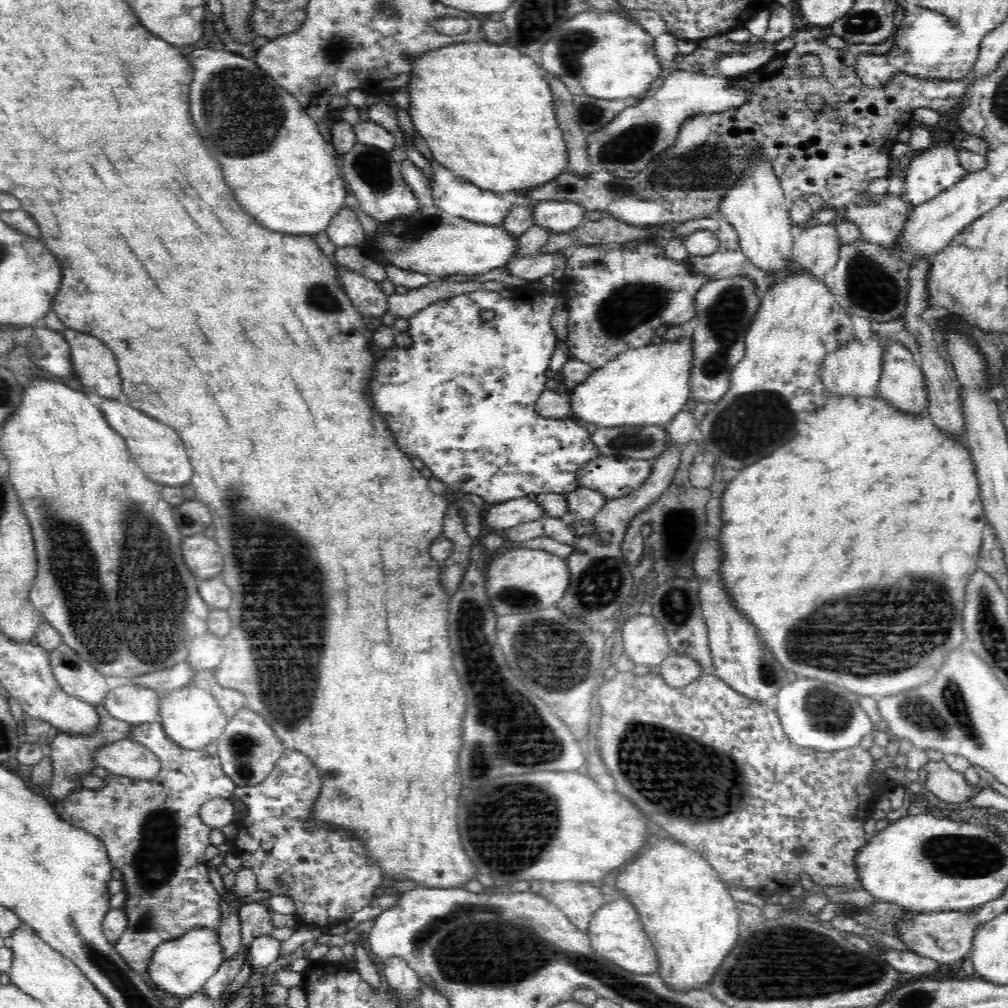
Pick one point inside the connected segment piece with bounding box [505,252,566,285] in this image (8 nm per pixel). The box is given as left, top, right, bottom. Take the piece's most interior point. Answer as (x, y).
(532, 268)

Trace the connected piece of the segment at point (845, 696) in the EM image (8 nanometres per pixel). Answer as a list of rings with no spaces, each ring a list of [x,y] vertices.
[[[796,677],[791,683],[786,681],[786,684],[777,692],[773,707],[790,742],[797,744],[798,747],[810,747],[822,752],[834,752],[855,747],[866,734],[871,734],[877,727],[867,712],[864,712],[864,709],[858,704],[858,696],[854,692],[828,681],[808,677]]]

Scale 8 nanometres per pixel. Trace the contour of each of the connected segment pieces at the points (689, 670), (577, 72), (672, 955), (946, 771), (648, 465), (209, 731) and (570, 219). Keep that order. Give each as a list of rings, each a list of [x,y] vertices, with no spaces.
[[[671,651],[657,667],[660,675],[674,688],[680,688],[698,679],[704,672],[698,661]]]
[[[624,8],[616,13],[594,10],[574,16],[563,24],[553,40],[544,44],[541,51],[542,70],[560,80],[574,96],[594,96],[606,100],[628,99],[645,93],[655,80],[661,78],[662,71],[654,50],[654,38],[640,25],[636,25],[631,10]]]
[[[664,838],[658,846],[648,848],[643,855],[628,864],[628,868],[622,868],[616,886],[638,912],[646,935],[657,954],[656,974],[662,977],[667,988],[676,992],[702,991],[707,988],[717,976],[716,972],[724,960],[731,954],[743,929],[737,901],[730,897],[727,884],[722,882],[716,870],[690,847],[671,838]]]
[[[944,760],[928,761],[926,776],[924,787],[936,798],[950,804],[960,804],[973,799],[980,790],[989,787],[984,780],[979,781],[975,787],[968,785],[964,773],[952,769]]]
[[[601,454],[584,467],[579,468],[579,487],[592,488],[607,499],[621,498],[635,492],[652,472],[653,462]]]
[[[192,685],[168,691],[163,694],[159,703],[159,722],[164,732],[174,742],[188,750],[201,749],[216,744],[229,721],[210,692],[204,692]]]
[[[542,200],[534,205],[534,225],[551,232],[566,232],[586,221],[587,208],[576,201]]]

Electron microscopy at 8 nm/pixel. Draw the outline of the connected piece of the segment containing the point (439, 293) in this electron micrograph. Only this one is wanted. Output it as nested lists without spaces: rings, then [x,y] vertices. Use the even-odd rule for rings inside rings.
[[[436,278],[434,282],[411,289],[405,294],[393,293],[387,296],[390,314],[395,318],[409,321],[412,316],[418,314],[424,308],[436,304],[439,300],[451,296],[462,296],[464,293],[474,292],[477,289],[492,288],[492,292],[498,292],[504,288],[504,283],[489,282],[486,280],[476,281],[447,281]]]

